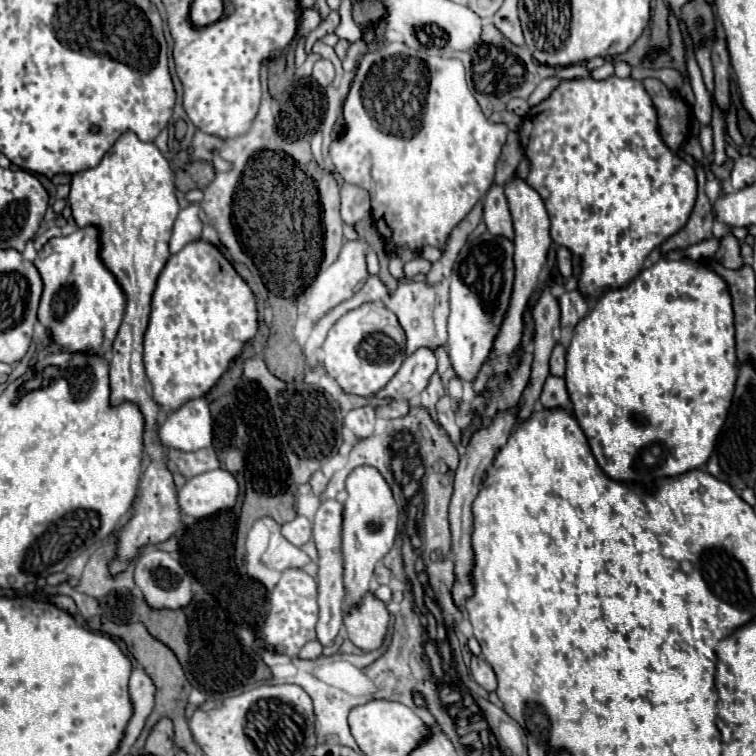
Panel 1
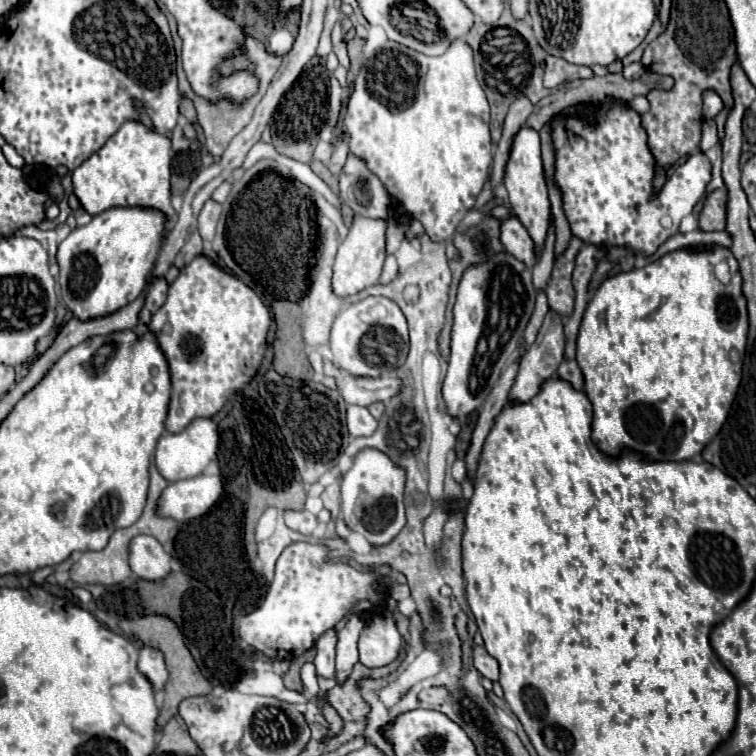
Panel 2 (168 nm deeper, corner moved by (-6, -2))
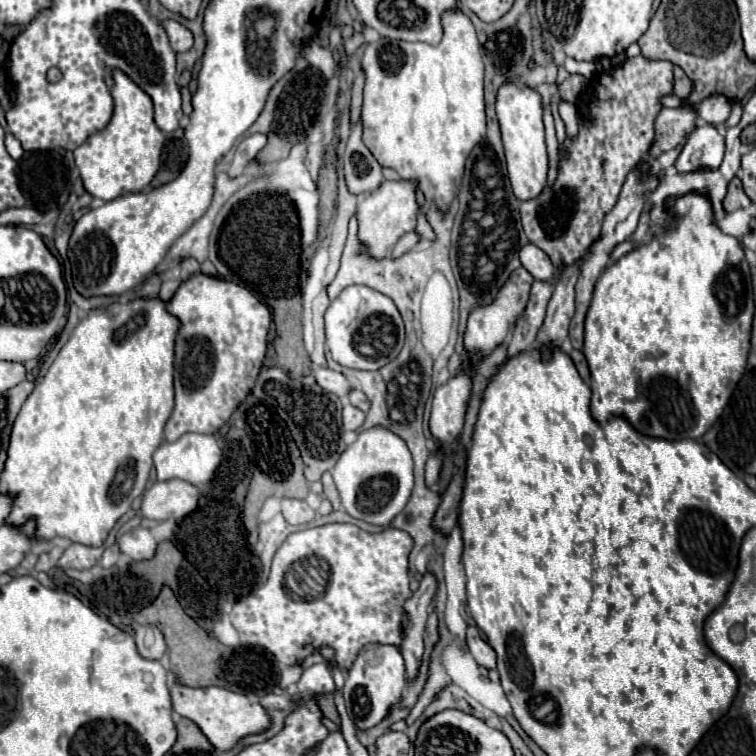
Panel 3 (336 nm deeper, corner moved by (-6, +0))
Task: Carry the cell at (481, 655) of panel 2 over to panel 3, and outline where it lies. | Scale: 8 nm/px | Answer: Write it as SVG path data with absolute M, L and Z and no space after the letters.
M473 624L467 626L467 648L479 666L487 670L495 668L495 650L481 638L479 628Z

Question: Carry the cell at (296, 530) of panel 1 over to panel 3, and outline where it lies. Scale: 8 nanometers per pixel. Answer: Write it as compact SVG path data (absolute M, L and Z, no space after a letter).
M283 498L281 500L281 510L283 516L289 524L301 526L301 524L309 524L315 518L315 510L305 502L305 500L293 500L293 498Z

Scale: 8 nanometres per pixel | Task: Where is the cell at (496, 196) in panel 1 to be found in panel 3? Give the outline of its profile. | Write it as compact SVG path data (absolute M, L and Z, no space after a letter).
M535 244L523 246L519 252L519 258L521 258L521 264L533 274L535 280L545 280L545 282L555 280L555 266L551 264L549 256L541 252L541 248L537 248Z

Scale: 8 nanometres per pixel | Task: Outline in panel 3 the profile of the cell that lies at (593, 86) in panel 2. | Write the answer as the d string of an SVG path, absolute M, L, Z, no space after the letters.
M677 66L677 68L675 68L675 96L687 98L691 90L693 90L693 80L689 80L689 78L685 76L685 72Z

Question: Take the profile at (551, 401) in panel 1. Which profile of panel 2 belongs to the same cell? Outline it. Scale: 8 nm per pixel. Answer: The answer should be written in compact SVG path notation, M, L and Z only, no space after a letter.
M563 360L557 370L557 378L569 382L575 390L583 390L583 374L575 360Z

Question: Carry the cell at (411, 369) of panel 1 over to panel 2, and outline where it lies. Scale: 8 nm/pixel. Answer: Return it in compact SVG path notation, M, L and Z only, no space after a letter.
M383 374L381 378L355 378L345 376L345 380L337 380L339 392L347 404L371 406L373 402L387 402L403 390L401 378L395 374Z

